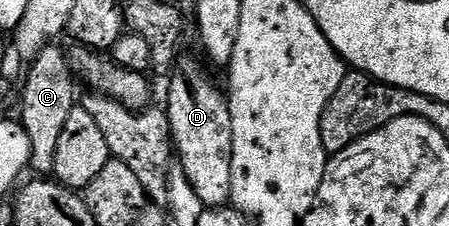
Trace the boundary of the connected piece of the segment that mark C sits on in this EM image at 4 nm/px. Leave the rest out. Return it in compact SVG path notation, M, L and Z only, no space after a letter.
M57 43L50 44L44 50L40 50L38 57L29 64L25 73L22 84L22 116L20 123L23 130L28 134L30 143L30 168L38 171L38 174L50 174L54 170L54 155L56 146L60 143L60 133L64 131L64 122L68 122L68 114L76 107L76 96L74 100L74 84L76 77L74 69L70 67L70 57L65 51L58 49Z

